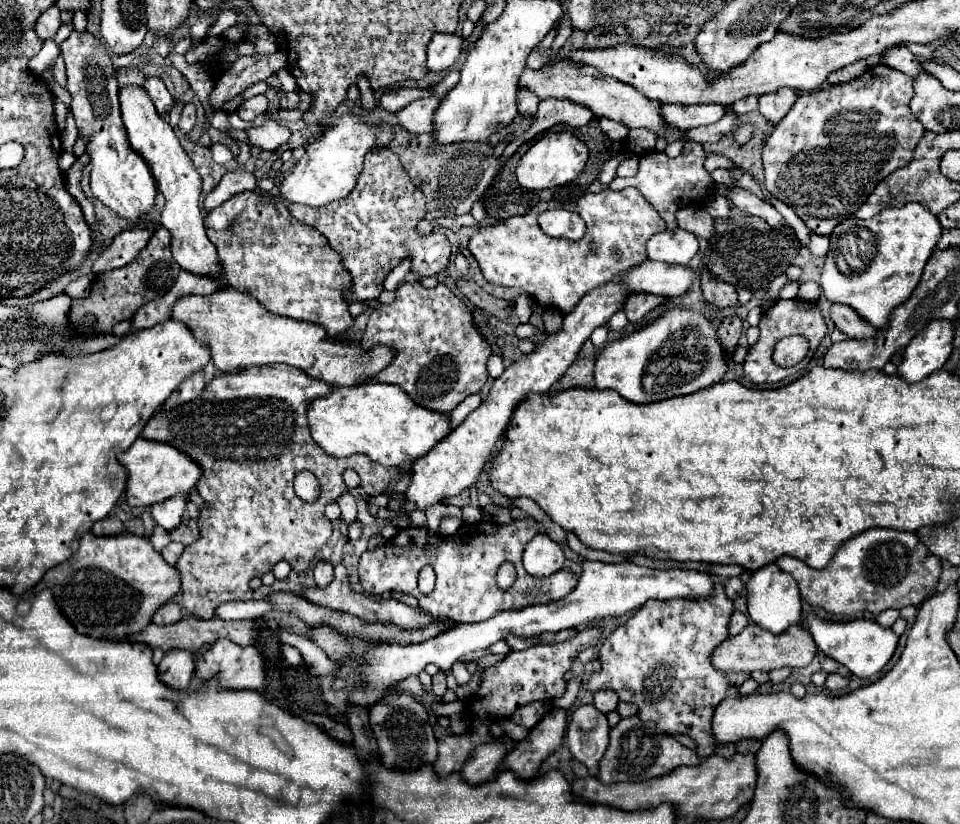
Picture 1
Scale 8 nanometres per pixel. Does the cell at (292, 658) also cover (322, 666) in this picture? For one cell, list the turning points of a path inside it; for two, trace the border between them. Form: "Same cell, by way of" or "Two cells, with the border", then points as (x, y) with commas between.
Two cells, with the border (279, 643), (289, 644), (289, 646), (297, 648), (303, 657), (303, 664)

